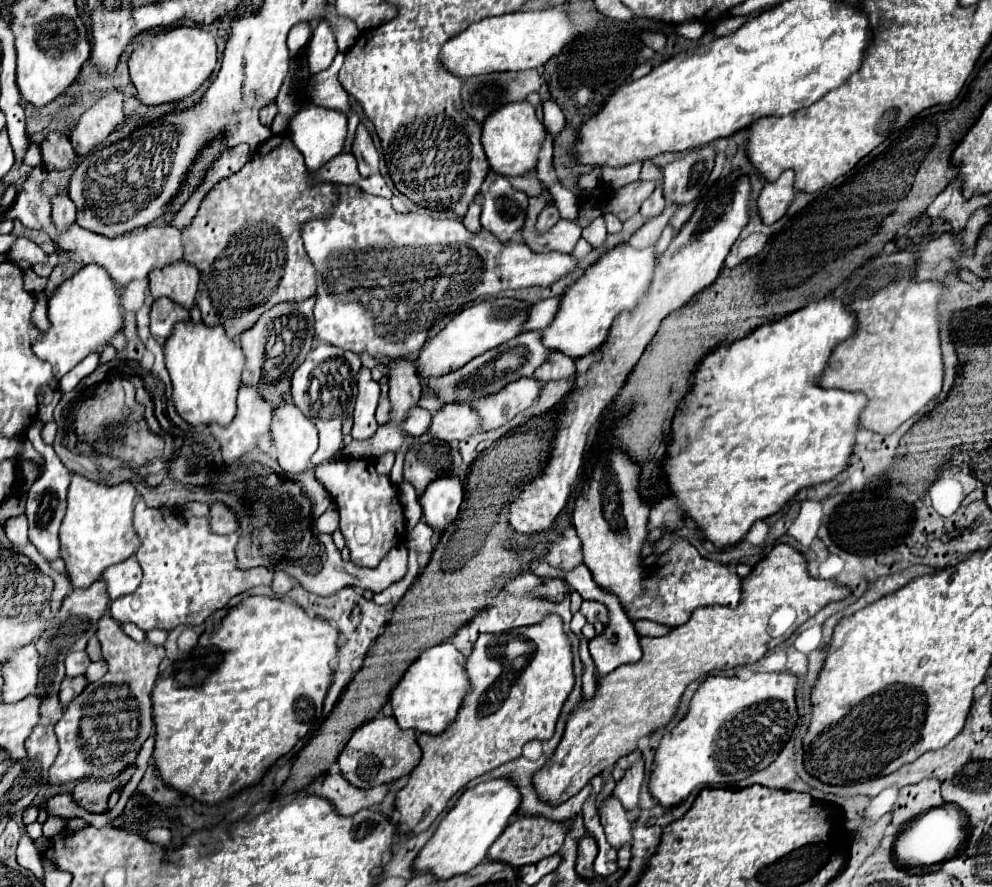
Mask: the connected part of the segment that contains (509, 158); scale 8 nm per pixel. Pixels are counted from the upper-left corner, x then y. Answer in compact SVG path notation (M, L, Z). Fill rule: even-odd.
M530 102L508 104L508 108L494 112L492 116L488 116L486 122L482 122L484 152L488 156L490 168L502 176L524 176L532 172L538 164L544 138L546 138L544 124L538 120L536 110Z

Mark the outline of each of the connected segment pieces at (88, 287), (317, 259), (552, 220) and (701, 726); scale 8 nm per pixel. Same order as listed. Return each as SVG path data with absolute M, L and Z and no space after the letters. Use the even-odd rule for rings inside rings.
M96 264L84 266L76 276L62 282L56 294L50 298L48 318L52 326L44 334L44 340L34 342L34 354L40 360L50 362L56 376L62 378L74 364L84 360L84 356L98 352L104 344L122 332L124 314L120 312L120 302L122 290L114 284L108 272Z
M340 186L340 202L338 206L334 208L332 216L326 216L326 218L320 218L320 220L314 220L314 222L308 222L304 224L302 228L302 240L304 240L304 246L306 246L306 252L310 256L310 260L314 262L316 270L318 270L318 302L314 306L314 318L316 318L316 338L320 338L322 342L330 342L338 348L348 348L356 354L362 354L362 352L368 352L374 360L378 358L386 358L386 360L396 360L396 358L404 358L404 356L410 356L410 354L416 354L422 350L424 342L428 340L428 332L430 328L442 320L442 316L446 314L452 314L456 312L456 308L480 298L480 296L496 296L498 292L502 290L508 290L508 288L528 288L528 286L550 286L554 284L556 280L564 278L566 274L570 274L576 266L578 266L578 258L574 258L572 254L562 254L562 252L546 252L546 254L538 254L538 252L532 252L526 244L522 242L510 242L510 244L500 244L500 240L490 234L488 230L480 230L478 234L470 232L462 220L454 220L454 218L448 218L448 216L440 216L440 214L434 214L434 212L410 212L410 214L398 214L392 210L390 206L390 200L384 200L384 198L378 198L378 196L370 196L370 194L364 194L360 192L358 186Z
M546 206L544 210L542 210L542 214L538 216L538 222L536 222L536 232L538 234L542 234L542 232L548 232L556 222L560 220L560 214L558 214L558 210L556 210L556 206Z
M756 672L748 680L708 676L694 694L686 718L660 742L650 778L652 796L664 808L672 808L694 788L738 782L772 764L798 726L796 686L798 676L792 672Z

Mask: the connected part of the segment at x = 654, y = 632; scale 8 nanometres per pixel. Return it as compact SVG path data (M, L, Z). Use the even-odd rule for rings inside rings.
M638 620L634 624L634 628L636 628L636 632L640 632L640 636L666 636L670 632L668 626L654 624L650 620Z

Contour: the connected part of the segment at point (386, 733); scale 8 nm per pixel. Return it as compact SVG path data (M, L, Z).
M392 716L374 718L364 722L348 740L346 748L338 756L340 774L358 788L372 788L384 782L398 780L404 774L410 774L422 758L422 750L416 740L414 730L402 730Z

